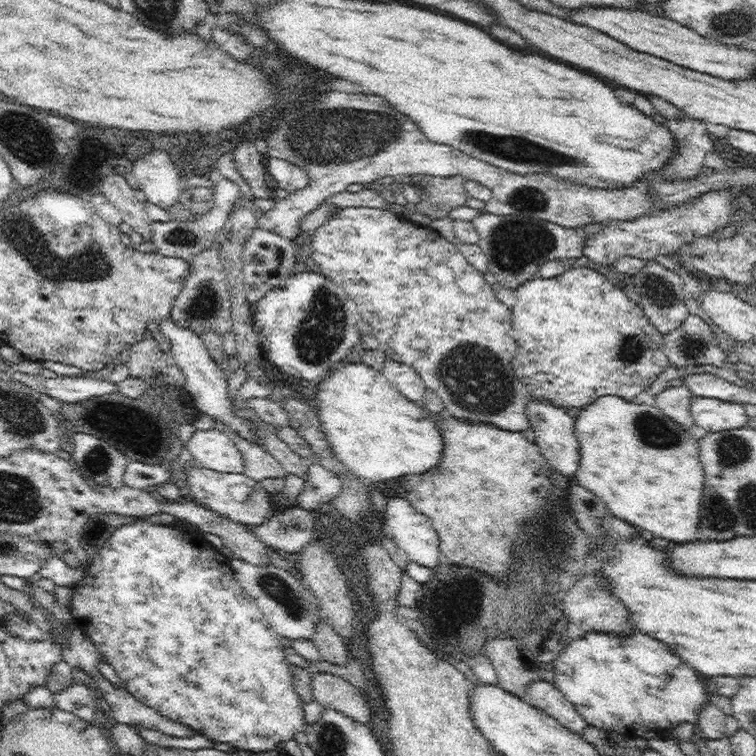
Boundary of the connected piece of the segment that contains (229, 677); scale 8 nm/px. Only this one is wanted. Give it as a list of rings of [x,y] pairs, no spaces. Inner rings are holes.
[[[143,517],[134,519],[132,524],[120,526],[108,538],[108,544],[102,546],[102,550],[88,562],[84,576],[72,588],[69,608],[72,611],[72,618],[74,618],[73,624],[80,627],[82,632],[92,639],[92,642],[103,654],[103,660],[106,660],[110,666],[116,669],[116,673],[122,681],[122,688],[139,702],[154,708],[161,716],[191,727],[198,734],[204,735],[211,741],[223,742],[238,749],[248,750],[251,753],[274,750],[280,742],[296,740],[296,734],[306,728],[303,703],[300,695],[296,693],[290,670],[291,664],[286,659],[285,647],[280,643],[279,634],[273,632],[255,600],[236,580],[229,559],[206,539],[198,537],[195,532],[188,532],[187,529],[180,528],[176,524],[170,526],[152,524],[144,520]]]

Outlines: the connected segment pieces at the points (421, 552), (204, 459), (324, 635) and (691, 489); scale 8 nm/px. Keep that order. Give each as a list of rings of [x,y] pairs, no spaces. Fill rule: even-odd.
[[[393,497],[388,499],[388,505],[384,510],[383,532],[385,536],[393,540],[404,551],[410,561],[422,566],[434,569],[438,565],[440,539],[429,518],[417,511],[408,500]]]
[[[218,428],[196,430],[186,442],[186,449],[198,464],[210,470],[236,474],[244,470],[244,459],[234,437]]]
[[[323,622],[316,624],[316,632],[311,640],[319,650],[320,656],[334,666],[344,666],[349,662],[349,647],[346,641],[329,625]]]
[[[616,395],[596,398],[592,406],[584,406],[574,424],[582,460],[573,480],[600,496],[614,516],[640,528],[649,538],[666,538],[676,543],[697,540],[704,499],[704,467],[700,463],[696,434],[666,416],[655,404],[632,404]]]

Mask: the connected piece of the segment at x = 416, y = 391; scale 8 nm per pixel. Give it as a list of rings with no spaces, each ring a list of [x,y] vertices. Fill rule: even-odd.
[[[388,359],[382,373],[406,398],[422,405],[428,388],[414,367]]]

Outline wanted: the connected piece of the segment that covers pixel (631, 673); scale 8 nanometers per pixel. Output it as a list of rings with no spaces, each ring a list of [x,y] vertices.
[[[642,631],[632,632],[630,636],[590,632],[584,638],[566,643],[553,666],[552,684],[576,708],[588,725],[616,731],[628,737],[650,740],[655,736],[668,734],[682,722],[694,725],[699,722],[700,712],[708,700],[697,670],[686,664],[664,642]]]

